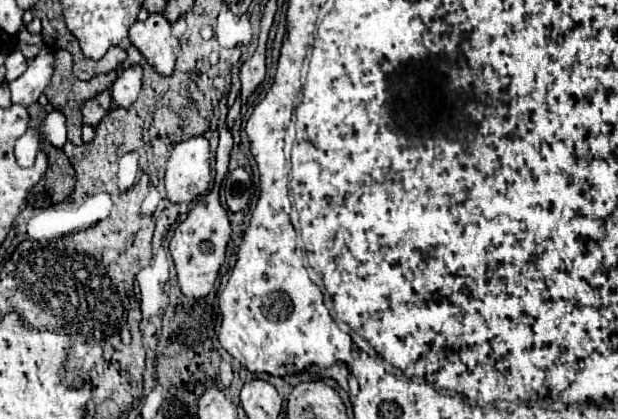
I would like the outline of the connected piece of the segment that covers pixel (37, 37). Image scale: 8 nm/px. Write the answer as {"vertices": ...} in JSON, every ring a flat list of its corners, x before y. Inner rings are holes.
{"vertices":[[25,28,19,32,17,38,19,38,19,48,21,48,23,56,29,58,29,60,35,58,35,56,41,52,41,48,45,46,41,34,29,34]]}

